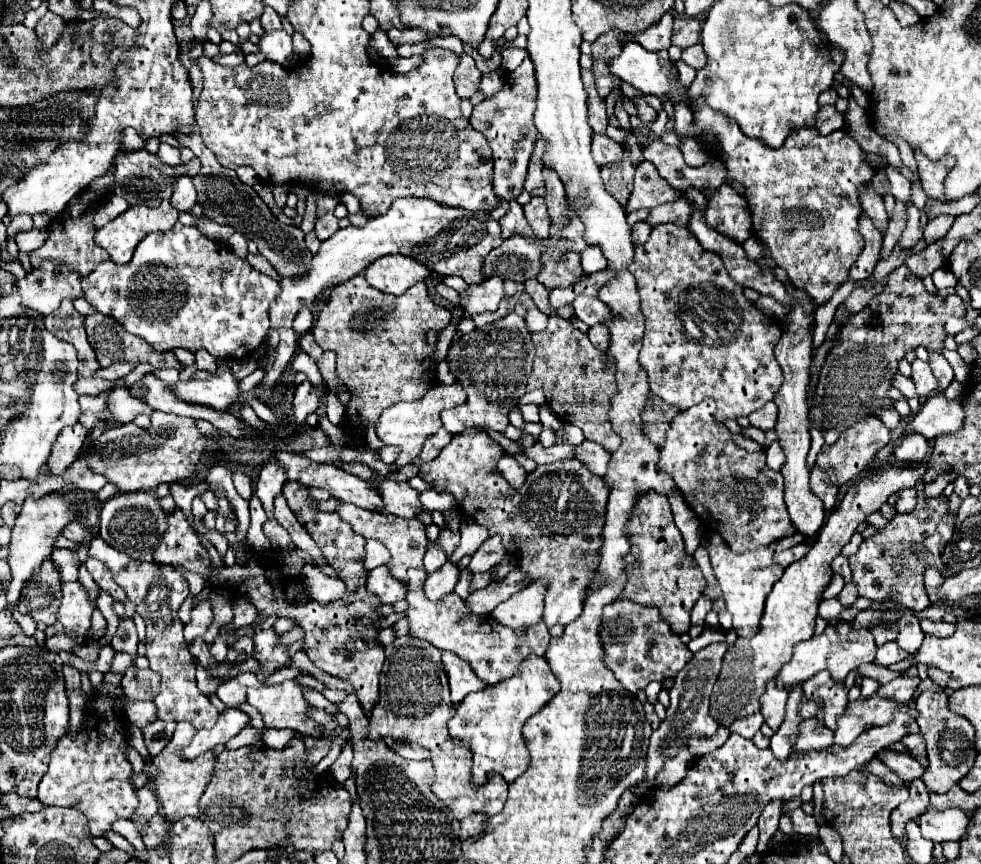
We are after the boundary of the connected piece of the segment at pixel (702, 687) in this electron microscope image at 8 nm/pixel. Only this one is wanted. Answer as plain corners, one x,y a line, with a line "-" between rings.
727,631
727,641
725,643
713,643
701,651
697,651
693,655
693,659
679,671
679,675
675,677
675,685
669,691
671,697
671,705
667,709
667,719
661,721
659,729
653,731
651,735
651,743
649,743
649,753
647,753
647,781
639,783
633,787
633,795
639,797
643,793
643,789
653,785
653,777
655,773
663,767
667,757
673,757
683,745
687,745
689,735
693,733
701,733
701,735
715,735
717,731
717,723
715,719
709,715
709,697
711,697
711,689
717,681
717,675
721,671
721,661
723,661
723,653
727,651
727,647
737,639
735,631

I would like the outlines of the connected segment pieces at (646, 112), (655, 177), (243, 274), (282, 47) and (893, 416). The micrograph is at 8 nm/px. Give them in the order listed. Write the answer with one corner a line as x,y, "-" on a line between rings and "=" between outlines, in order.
641,97
633,99
633,103
637,105
637,111
639,111
639,119
645,121
645,123
653,123
657,119
657,111
653,107
649,107
=
643,161
635,169
635,187
629,197
627,211
637,211
637,209
649,209
661,203
671,203
683,197
679,189
671,189
667,181
663,181
655,169
655,165
=
177,223
171,231
147,235
147,237
137,245
135,255
133,255
133,259
131,259
127,265
117,265
117,263
113,263
113,261
103,261
103,263
99,263
97,269
95,269
91,275
87,275
87,277
83,279
83,291
85,291
85,299
87,299
97,311
101,311
103,315
113,315
129,333
143,337
143,339
145,339
155,351
159,351
159,353
181,347
181,349
187,349
187,351
191,351
191,353
197,353
199,349
205,349
205,351
209,351
209,353
211,353
213,357
217,357
217,359
225,359
225,357
227,357
227,359
249,359
249,357
255,355
255,351
257,351
257,349
265,343
265,339
267,339
267,333
269,333
269,305
271,305
271,301
275,301
275,297
279,295
279,281
275,281
275,279
271,279
269,275
263,275
263,273
259,273
257,269
253,269
253,267
247,263
247,259
239,259
239,257
229,249
229,245
207,239
197,227
187,227
187,225
=
285,29
263,33
257,47
259,47
259,51
263,51
267,55
269,61
275,61
279,65
285,65
287,59
291,57
291,53
293,53
291,35
=
891,407
891,409
879,409
879,413
873,413
873,415
879,417
883,421
883,425
887,425
887,429
895,429
899,425
899,421
901,421
899,413
895,411
895,407

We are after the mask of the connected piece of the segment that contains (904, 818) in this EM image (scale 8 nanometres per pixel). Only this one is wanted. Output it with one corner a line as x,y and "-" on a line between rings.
921,779
909,783
909,799
891,811
891,831
897,839
905,833
905,823
919,819
929,809
929,793

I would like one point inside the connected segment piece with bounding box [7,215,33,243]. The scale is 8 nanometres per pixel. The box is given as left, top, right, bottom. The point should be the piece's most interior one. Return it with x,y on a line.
22,223

